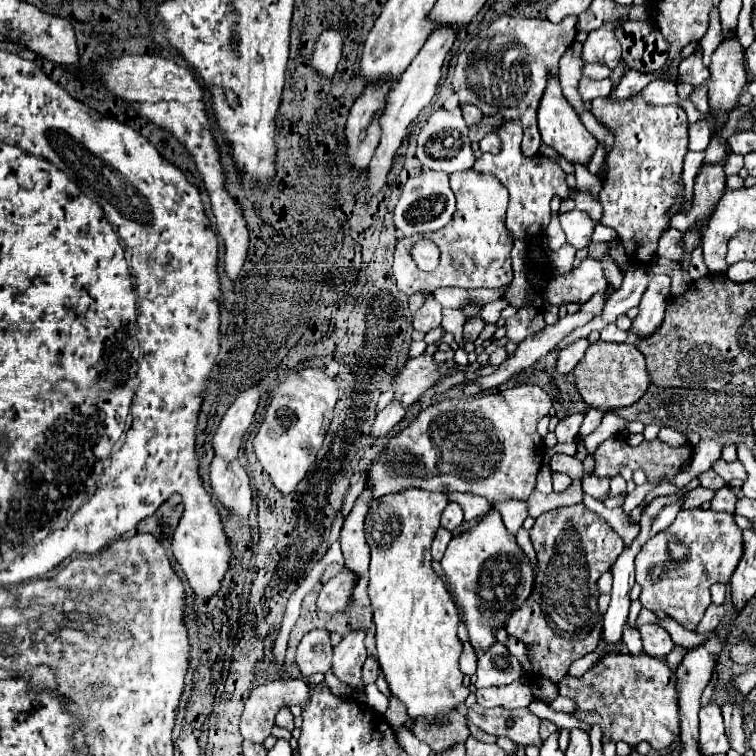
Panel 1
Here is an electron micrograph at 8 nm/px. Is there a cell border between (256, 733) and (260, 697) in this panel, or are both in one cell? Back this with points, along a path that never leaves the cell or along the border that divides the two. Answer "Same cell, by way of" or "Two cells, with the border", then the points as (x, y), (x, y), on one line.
Same cell, by way of (259, 715)

